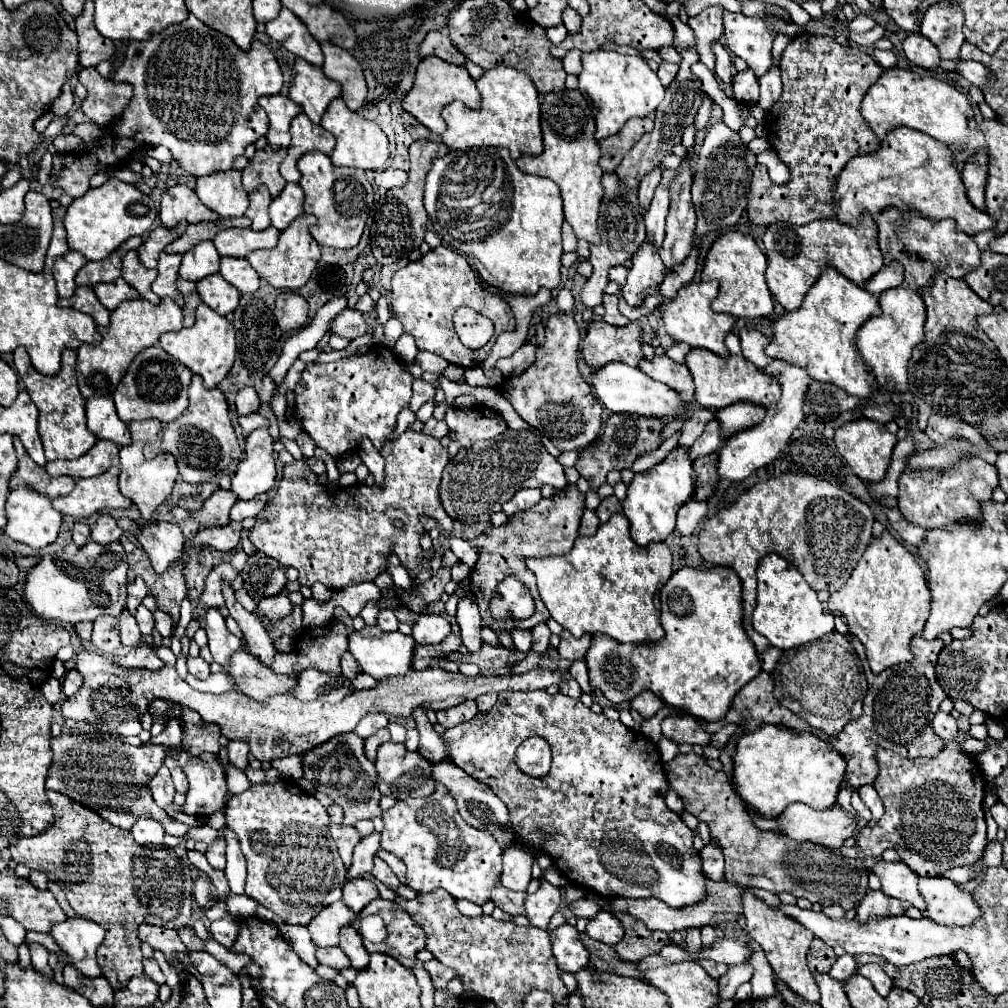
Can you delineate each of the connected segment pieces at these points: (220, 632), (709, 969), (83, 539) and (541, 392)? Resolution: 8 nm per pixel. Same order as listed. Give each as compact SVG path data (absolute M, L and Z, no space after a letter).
M209 608L205 612L205 630L209 636L209 648L211 648L213 660L223 666L225 674L235 686L235 678L231 678L231 672L229 672L229 660L231 660L231 654L235 654L241 648L241 640L227 630L225 618L219 614L217 608Z
M701 960L699 962L703 968L705 968L705 972L711 976L711 978L719 978L719 976L723 976L725 972L727 972L727 964L719 964L719 962L711 962L711 960Z
M75 522L75 526L73 526L73 542L77 544L77 546L83 546L83 544L87 544L87 540L89 540L89 532L91 532L91 528L87 526L87 524L83 524L83 522Z
M559 312L549 316L545 342L537 348L537 360L519 378L507 378L501 386L501 394L511 402L515 412L527 424L541 430L561 452L589 446L601 428L601 404L577 368L579 340L581 334L571 314Z

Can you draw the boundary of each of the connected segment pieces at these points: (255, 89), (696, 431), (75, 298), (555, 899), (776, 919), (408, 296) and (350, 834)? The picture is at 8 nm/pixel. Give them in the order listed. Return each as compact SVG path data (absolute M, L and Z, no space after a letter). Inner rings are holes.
M189 16L181 24L171 24L169 28L153 34L143 42L129 42L125 60L121 68L111 74L113 82L131 82L135 94L129 106L117 116L109 128L103 128L103 136L97 140L95 148L81 150L75 154L55 154L53 168L49 174L49 184L61 188L71 198L83 196L91 184L89 180L111 166L119 166L129 160L129 156L141 146L165 146L171 150L173 158L193 176L207 176L215 170L231 170L237 156L243 156L249 144L255 144L267 134L267 114L259 106L259 96L279 94L283 86L283 72L273 56L273 52L259 40L253 40L251 50L241 50L229 36L209 28L197 16Z
M699 408L693 412L693 416L689 416L685 422L683 422L683 428L681 428L681 436L679 436L679 446L691 446L705 430L705 424L713 418L715 414L711 410L705 410L705 408Z
M77 286L71 300L69 298L59 298L59 306L61 308L71 306L79 312L85 312L85 314L93 316L99 326L107 326L107 322L111 322L111 312L97 300L93 288L89 288L89 286Z
M541 882L541 888L535 894L529 894L525 900L525 916L531 926L547 930L551 916L561 906L561 890L549 882Z
M751 888L743 890L743 914L747 918L747 932L749 936L759 942L763 952L767 954L767 960L779 980L783 980L793 992L803 996L807 1002L819 1002L819 988L815 984L815 978L807 966L807 950L813 940L811 930L805 926L799 926L793 918L787 918L779 908L767 906L761 898L753 894Z
M445 246L429 250L421 260L409 262L405 268L395 272L391 280L391 312L403 324L403 330L415 338L419 350L439 354L451 364L459 364L465 368L479 366L491 352L497 336L501 332L515 330L515 316L509 304L499 294L485 290L467 260ZM461 306L469 306L479 314L489 316L489 320L495 324L495 334L485 348L471 350L461 344L453 328L453 314Z
M333 824L329 826L329 832L339 848L339 854L345 862L345 866L349 868L351 866L351 854L353 854L353 848L357 846L357 842L361 840L361 834L357 832L355 826L347 826L347 824Z

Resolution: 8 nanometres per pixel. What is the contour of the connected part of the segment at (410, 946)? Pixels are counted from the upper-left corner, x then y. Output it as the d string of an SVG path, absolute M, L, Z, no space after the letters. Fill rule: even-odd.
M375 898L353 920L353 926L359 928L359 922L371 914L377 914L383 918L387 928L387 938L379 944L365 940L363 946L367 948L367 952L389 954L397 958L405 968L411 968L417 960L417 952L427 944L427 934L423 934L423 928L419 926L419 922L415 922L395 900Z

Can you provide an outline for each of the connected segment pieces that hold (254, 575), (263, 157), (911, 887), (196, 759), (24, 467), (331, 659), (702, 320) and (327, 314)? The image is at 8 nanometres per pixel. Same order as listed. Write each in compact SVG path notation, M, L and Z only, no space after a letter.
M257 552L249 556L245 568L243 568L243 580L245 590L253 600L263 600L267 596L279 594L283 586L287 584L285 566L281 562L275 562L273 558Z
M269 146L263 150L257 150L257 154L243 168L245 190L253 192L257 186L265 184L269 194L275 198L285 186L285 178L279 174L279 162L281 162L281 152Z
M879 860L871 870L881 878L881 890L887 896L905 900L915 908L923 910L925 902L923 896L919 894L919 876L915 876L915 872L909 870L905 862Z
M215 754L193 756L185 764L185 774L189 778L187 800L181 806L185 814L207 818L225 806L225 772Z
M13 438L15 444L15 452L17 452L17 460L19 466L15 470L15 474L9 480L9 488L15 490L17 486L29 486L35 488L37 492L49 496L49 498L57 498L57 496L65 496L75 488L75 480L71 476L59 476L53 478L45 472L43 466L37 466L29 454L25 452L23 444L19 438Z
M331 620L327 626L321 626L321 628L313 628L313 630L307 628L307 632L299 632L295 636L293 650L289 654L281 654L281 652L275 654L271 668L275 668L279 674L303 672L305 668L317 668L329 674L341 674L341 654L347 650L347 638L349 638L349 632L345 624L339 620Z
M715 280L691 282L687 286L683 286L675 300L671 300L669 304L661 304L667 334L677 342L689 344L691 348L705 348L705 350L711 350L719 356L727 356L729 350L725 346L725 336L727 336L727 332L731 332L735 318L731 314L717 314L711 310L711 300L715 296L717 296L717 282Z
M337 296L331 302L327 302L317 314L315 318L301 328L297 334L293 334L291 338L287 338L287 342L283 344L283 352L277 360L277 364L271 368L269 378L275 382L275 386L283 384L287 370L293 366L293 362L297 360L297 356L305 350L311 350L317 346L317 342L327 334L329 322L347 306L347 298L345 296Z

